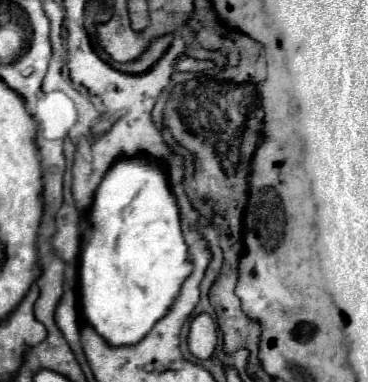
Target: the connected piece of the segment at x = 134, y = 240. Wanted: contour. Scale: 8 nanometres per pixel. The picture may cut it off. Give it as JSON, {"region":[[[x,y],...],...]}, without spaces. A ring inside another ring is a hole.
{"region":[[[149,155],[119,157],[103,175],[87,213],[89,233],[79,255],[83,317],[109,345],[139,343],[153,325],[167,315],[183,281],[193,273],[189,247],[181,231],[177,197],[171,191],[163,165]]]}

